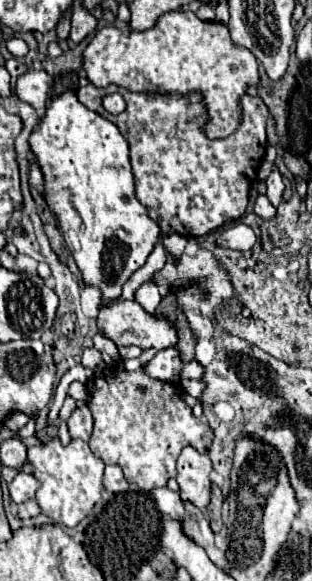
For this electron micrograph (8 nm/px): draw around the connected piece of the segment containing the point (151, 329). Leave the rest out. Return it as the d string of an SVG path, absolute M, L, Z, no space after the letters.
M116 301L116 303L106 305L104 309L100 309L98 327L118 347L122 347L122 345L138 345L142 349L148 349L148 347L168 349L168 347L174 347L176 339L178 339L176 325L170 319L164 319L164 317L158 317L156 313L144 311L136 301Z

